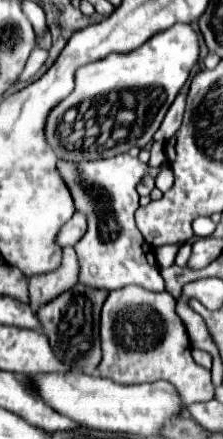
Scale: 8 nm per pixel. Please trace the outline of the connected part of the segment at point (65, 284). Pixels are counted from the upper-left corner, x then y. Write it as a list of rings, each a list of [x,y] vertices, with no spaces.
[[[73,247],[63,249],[63,265],[45,275],[35,275],[29,279],[29,299],[31,299],[31,311],[37,313],[39,305],[59,297],[59,293],[65,293],[77,283],[79,277],[79,263]]]

